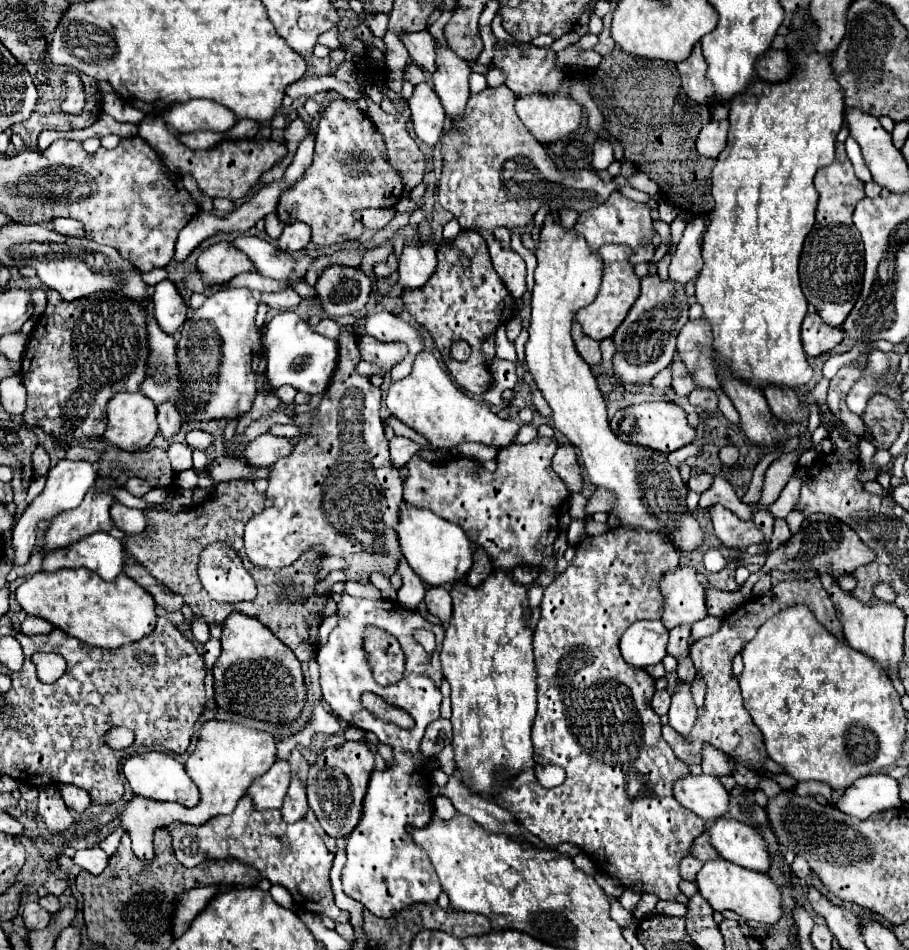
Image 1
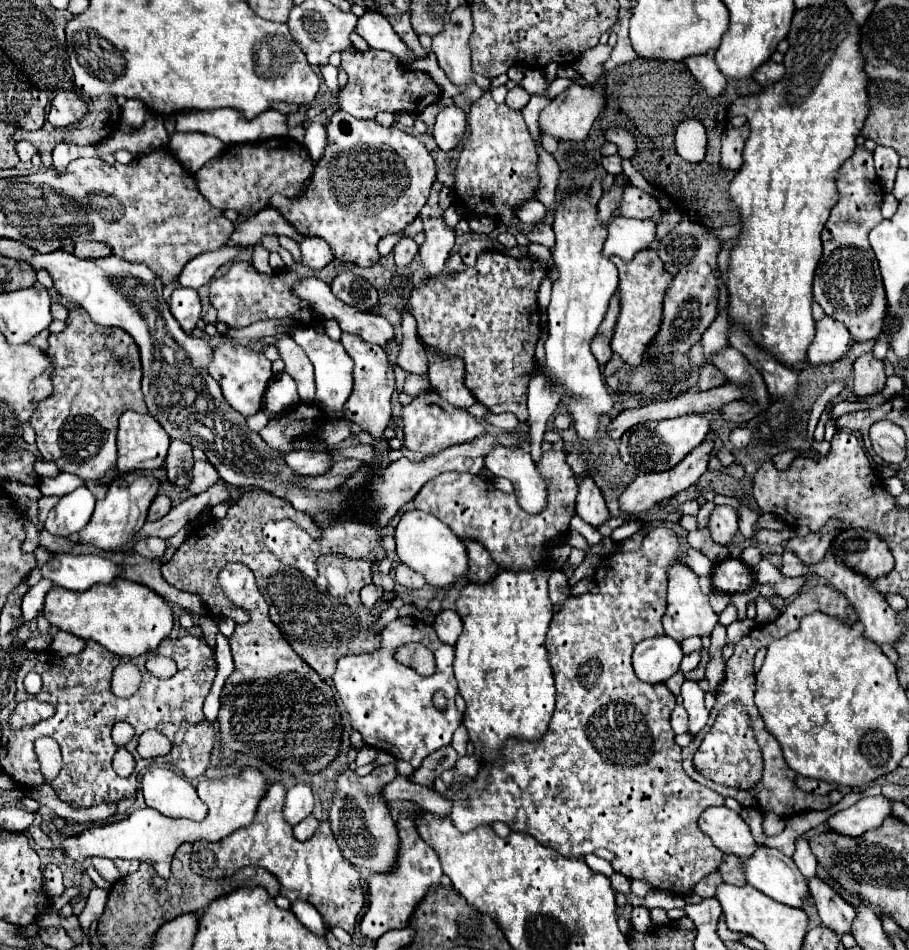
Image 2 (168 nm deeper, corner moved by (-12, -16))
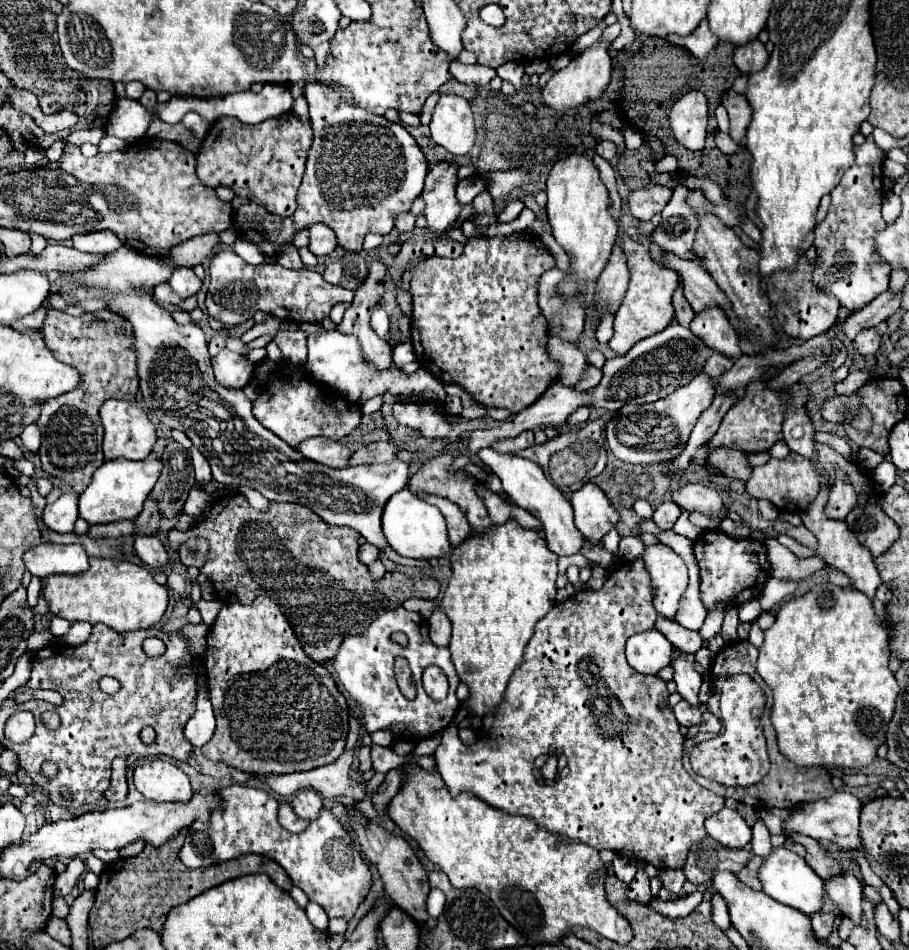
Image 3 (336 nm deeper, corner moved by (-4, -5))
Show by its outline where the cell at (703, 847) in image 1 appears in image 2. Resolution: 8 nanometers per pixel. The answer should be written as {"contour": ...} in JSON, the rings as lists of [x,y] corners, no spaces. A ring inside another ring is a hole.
{"contour":[[[724,854],[718,872],[720,872],[722,880],[728,882],[728,884],[736,884],[736,886],[744,886],[746,884],[744,872],[742,872],[742,860],[738,856]]]}

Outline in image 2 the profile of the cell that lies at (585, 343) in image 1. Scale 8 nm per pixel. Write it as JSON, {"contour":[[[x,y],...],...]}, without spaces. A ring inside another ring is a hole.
{"contour":[[[614,296],[612,298],[612,304],[608,308],[606,318],[600,324],[600,328],[598,328],[598,332],[596,332],[594,340],[592,340],[592,354],[594,354],[594,358],[598,360],[600,366],[604,366],[610,360],[610,356],[612,356],[610,338],[612,338],[612,328],[616,324],[616,308],[618,308],[618,304],[616,304],[616,296]]]}

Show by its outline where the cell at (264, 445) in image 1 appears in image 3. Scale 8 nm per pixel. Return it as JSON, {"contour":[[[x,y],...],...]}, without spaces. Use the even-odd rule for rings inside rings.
{"contour":[[[312,437],[300,443],[298,451],[304,457],[310,457],[310,461],[316,461],[328,467],[348,467],[348,459],[352,457],[352,451],[348,447],[328,437]]]}

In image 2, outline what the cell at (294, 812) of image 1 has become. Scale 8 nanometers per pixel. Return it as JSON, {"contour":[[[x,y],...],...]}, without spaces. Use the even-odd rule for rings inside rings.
{"contour":[[[310,814],[310,816],[304,818],[300,824],[294,826],[294,836],[296,836],[298,840],[308,840],[308,838],[316,832],[316,828],[318,828],[318,820]]]}

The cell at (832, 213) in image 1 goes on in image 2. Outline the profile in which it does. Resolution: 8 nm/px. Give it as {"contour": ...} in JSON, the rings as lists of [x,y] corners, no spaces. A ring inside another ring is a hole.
{"contour":[[[858,146],[840,168],[836,186],[838,202],[822,230],[824,254],[814,276],[814,300],[830,318],[842,322],[856,342],[872,340],[880,334],[880,320],[884,318],[884,286],[878,260],[868,244],[868,232],[882,220],[880,204],[884,192],[874,172],[872,154],[864,146]]]}

